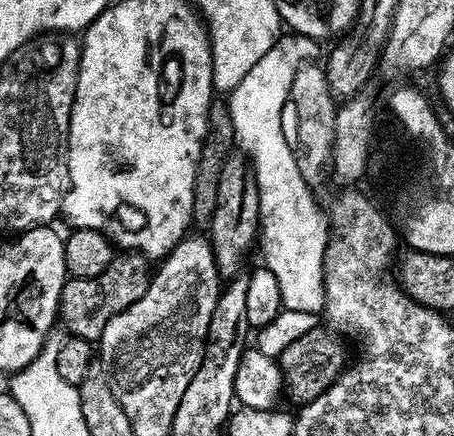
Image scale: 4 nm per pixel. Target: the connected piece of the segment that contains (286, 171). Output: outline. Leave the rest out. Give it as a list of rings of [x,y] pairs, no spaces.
[[[283,33],[279,35],[278,40],[272,45],[272,49],[268,49],[268,53],[264,53],[264,57],[260,57],[260,61],[256,61],[256,65],[252,65],[252,69],[244,77],[244,81],[240,81],[240,85],[236,85],[236,89],[229,92],[228,102],[230,105],[230,112],[232,113],[232,129],[234,130],[235,144],[245,154],[250,156],[250,160],[254,162],[254,172],[256,173],[256,185],[260,189],[260,251],[262,247],[262,255],[266,258],[264,267],[272,272],[276,281],[279,283],[279,297],[281,299],[281,306],[287,311],[292,309],[300,309],[300,313],[318,313],[323,310],[324,300],[326,297],[326,249],[332,238],[331,228],[326,227],[326,219],[322,216],[322,211],[318,208],[318,203],[314,200],[311,184],[307,183],[306,179],[300,173],[298,168],[298,159],[294,156],[294,149],[292,146],[291,136],[282,128],[282,114],[287,114],[288,104],[290,102],[290,90],[292,89],[292,77],[301,67],[307,62],[308,57],[314,57],[320,47],[319,40],[308,37],[307,35],[299,35],[297,33]]]

